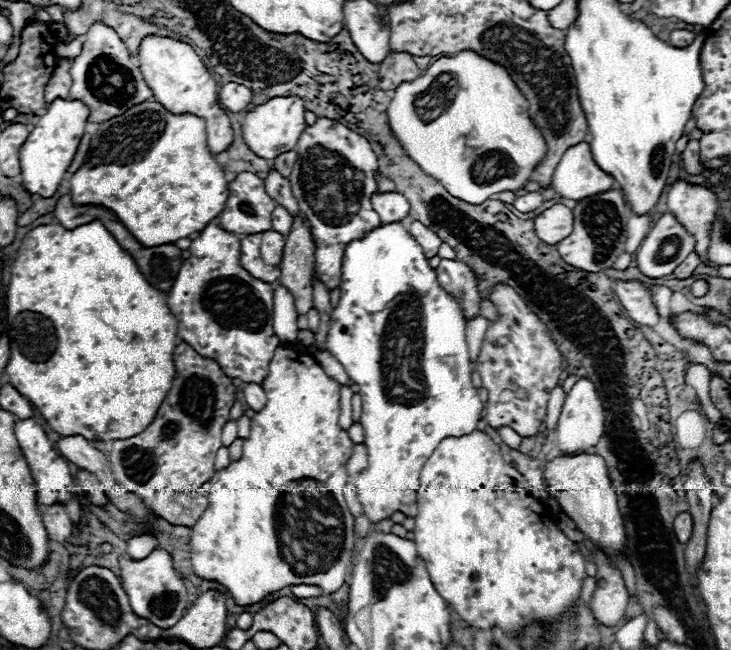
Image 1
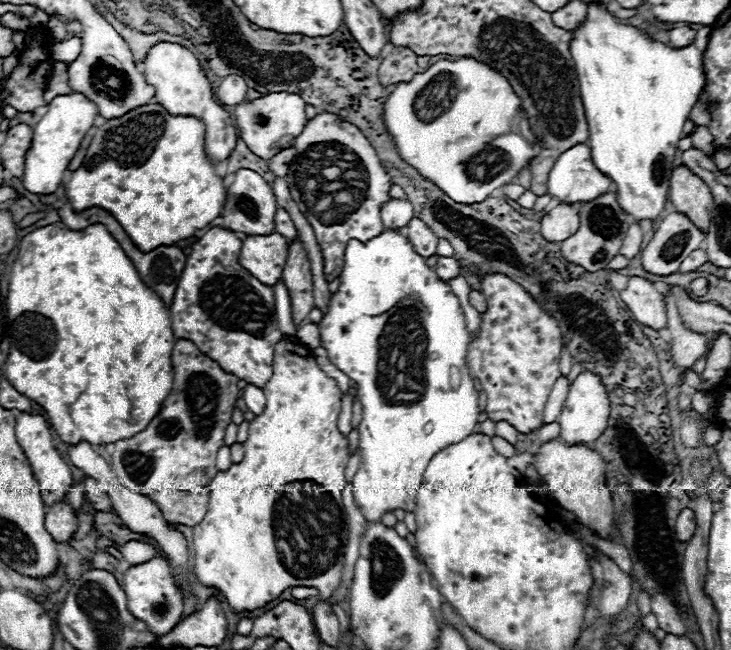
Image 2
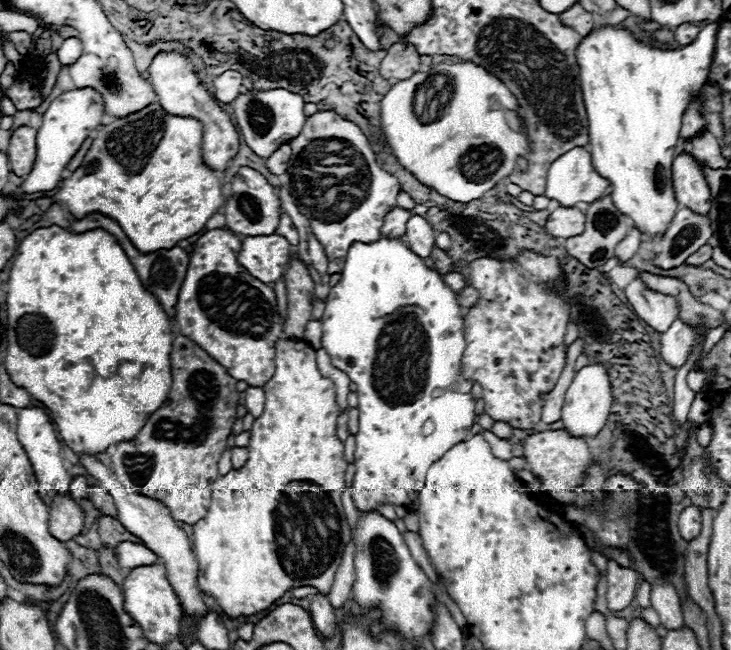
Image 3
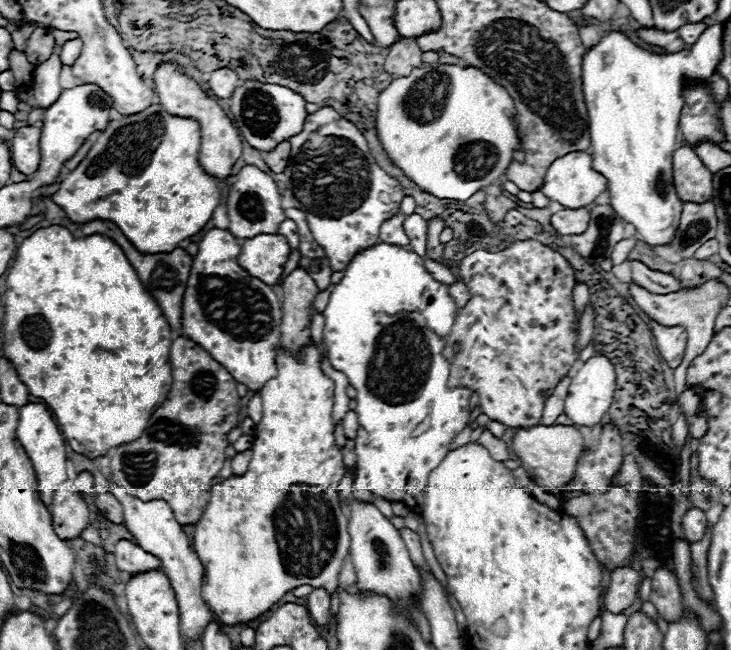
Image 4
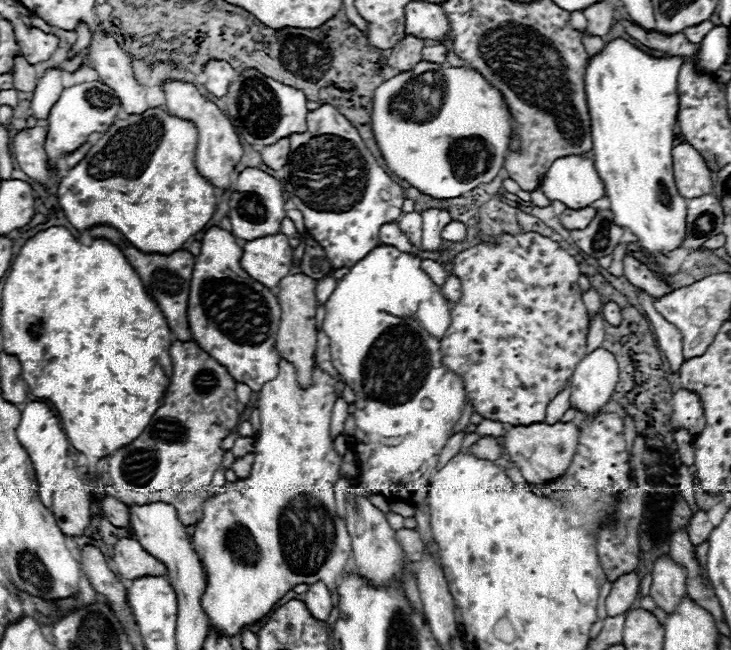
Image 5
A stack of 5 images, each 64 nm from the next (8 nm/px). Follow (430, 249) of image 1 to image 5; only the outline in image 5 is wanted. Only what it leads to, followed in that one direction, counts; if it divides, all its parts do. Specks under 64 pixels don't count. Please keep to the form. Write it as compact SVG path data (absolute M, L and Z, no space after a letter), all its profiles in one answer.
M410 212L404 214L398 220L398 226L402 230L402 234L408 236L408 240L412 242L414 248L420 248L420 238L422 238L422 216L418 212Z

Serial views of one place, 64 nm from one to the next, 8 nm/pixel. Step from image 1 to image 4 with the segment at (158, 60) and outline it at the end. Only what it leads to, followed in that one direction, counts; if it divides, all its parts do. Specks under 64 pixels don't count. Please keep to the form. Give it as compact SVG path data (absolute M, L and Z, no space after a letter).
M162 64L156 70L154 76L156 82L156 92L160 96L160 104L168 114L182 116L182 118L192 118L200 124L200 152L198 152L198 162L204 168L206 174L214 178L228 178L234 162L242 154L242 140L238 130L232 126L230 118L224 114L224 110L218 106L216 100L206 96L202 88L188 76L184 76L174 64Z

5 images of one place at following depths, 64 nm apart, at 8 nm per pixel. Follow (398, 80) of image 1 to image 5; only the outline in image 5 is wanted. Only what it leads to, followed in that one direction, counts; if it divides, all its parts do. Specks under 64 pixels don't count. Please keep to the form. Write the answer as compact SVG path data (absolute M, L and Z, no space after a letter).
M408 34L408 36L404 36L404 38L392 48L392 54L390 54L390 58L388 58L388 64L390 64L392 68L398 68L400 72L412 70L412 66L422 60L422 48L424 48L424 40L412 36L412 34Z

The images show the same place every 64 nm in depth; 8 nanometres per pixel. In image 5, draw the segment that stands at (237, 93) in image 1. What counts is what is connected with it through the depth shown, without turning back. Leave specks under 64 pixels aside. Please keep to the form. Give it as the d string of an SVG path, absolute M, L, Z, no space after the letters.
M208 60L204 64L204 74L206 74L204 88L218 98L228 92L230 82L236 78L236 70L224 60Z

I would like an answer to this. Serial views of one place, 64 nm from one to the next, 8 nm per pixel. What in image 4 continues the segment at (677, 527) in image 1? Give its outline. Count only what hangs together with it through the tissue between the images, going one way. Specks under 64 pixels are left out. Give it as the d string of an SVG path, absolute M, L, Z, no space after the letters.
M690 508L686 516L682 518L682 528L684 528L684 538L688 542L698 542L704 532L706 532L706 514L700 508Z

